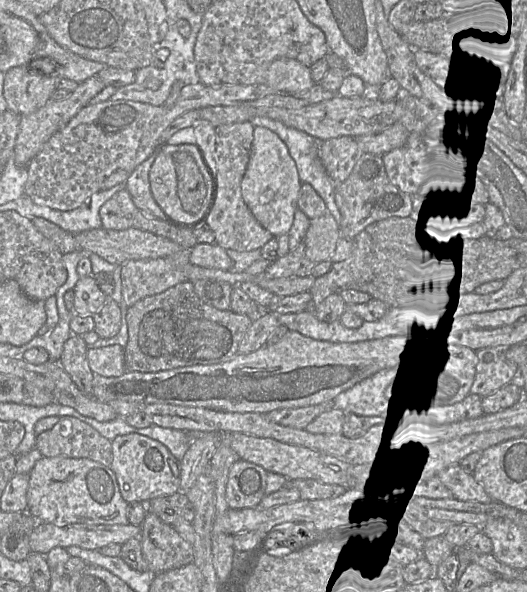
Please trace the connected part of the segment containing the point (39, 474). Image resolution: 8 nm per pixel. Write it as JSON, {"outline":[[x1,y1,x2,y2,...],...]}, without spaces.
{"outline":[[42,457,29,472,27,512,37,522,66,526,72,524,126,525,128,503,123,499,114,472,86,458]]}

